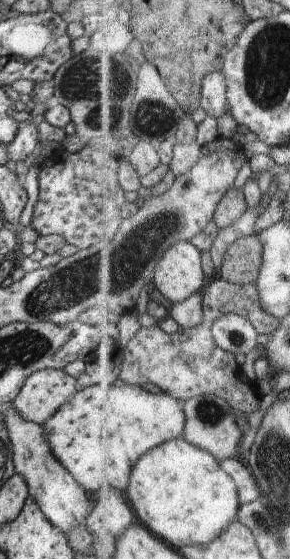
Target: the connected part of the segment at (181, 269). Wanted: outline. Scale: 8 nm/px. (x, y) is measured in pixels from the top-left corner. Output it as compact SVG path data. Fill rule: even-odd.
M188 240L169 249L158 267L154 286L175 305L206 291L215 278L206 275L206 253Z

